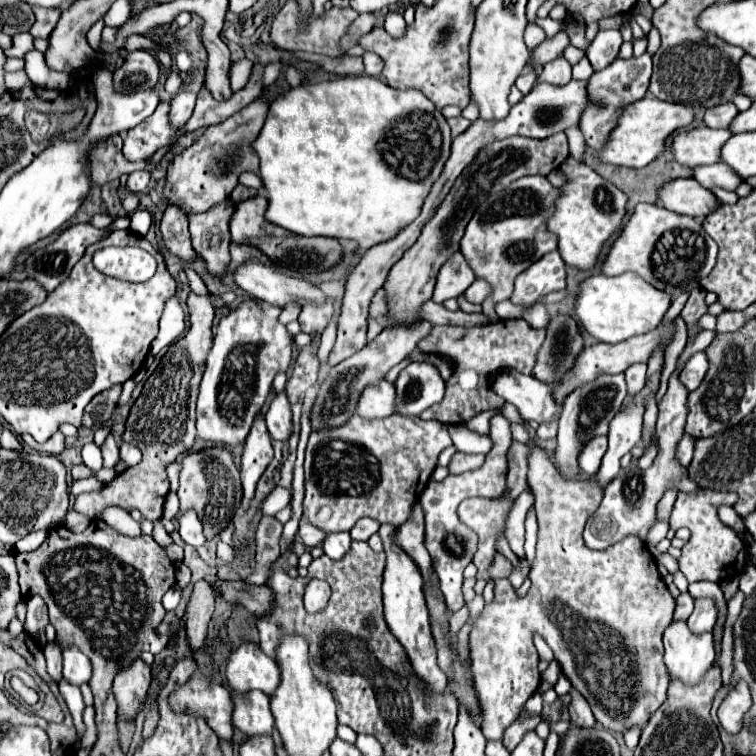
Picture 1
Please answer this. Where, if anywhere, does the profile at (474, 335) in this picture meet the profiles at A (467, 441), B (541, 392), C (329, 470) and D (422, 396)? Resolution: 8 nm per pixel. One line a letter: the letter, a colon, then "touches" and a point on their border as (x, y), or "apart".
A: touches (456, 424)
B: touches (499, 373)
C: touches (433, 419)
D: touches (435, 403)

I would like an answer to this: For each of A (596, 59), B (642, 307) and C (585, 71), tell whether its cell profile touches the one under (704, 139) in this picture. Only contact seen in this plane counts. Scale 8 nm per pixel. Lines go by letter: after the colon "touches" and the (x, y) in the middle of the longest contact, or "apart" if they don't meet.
A: apart
B: apart
C: apart

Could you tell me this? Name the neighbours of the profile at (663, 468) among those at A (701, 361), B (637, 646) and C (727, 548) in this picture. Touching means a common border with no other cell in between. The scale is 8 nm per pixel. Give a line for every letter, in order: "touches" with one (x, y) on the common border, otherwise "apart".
A: touches (683, 383)
B: touches (614, 542)
C: touches (688, 492)

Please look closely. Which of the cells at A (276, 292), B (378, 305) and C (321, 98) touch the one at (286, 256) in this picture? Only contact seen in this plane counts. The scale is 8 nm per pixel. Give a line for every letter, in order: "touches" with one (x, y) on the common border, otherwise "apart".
A: touches (277, 267)
B: apart
C: touches (291, 230)

